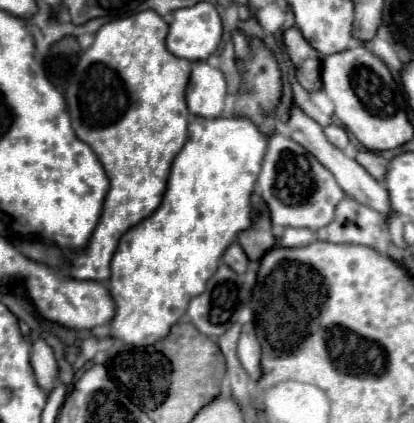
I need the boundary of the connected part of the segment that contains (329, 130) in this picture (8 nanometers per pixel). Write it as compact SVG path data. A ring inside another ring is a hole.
M328 125L328 127L324 129L324 135L328 135L328 141L330 141L332 145L340 147L340 149L344 149L344 147L350 143L346 129L340 127L340 125Z

